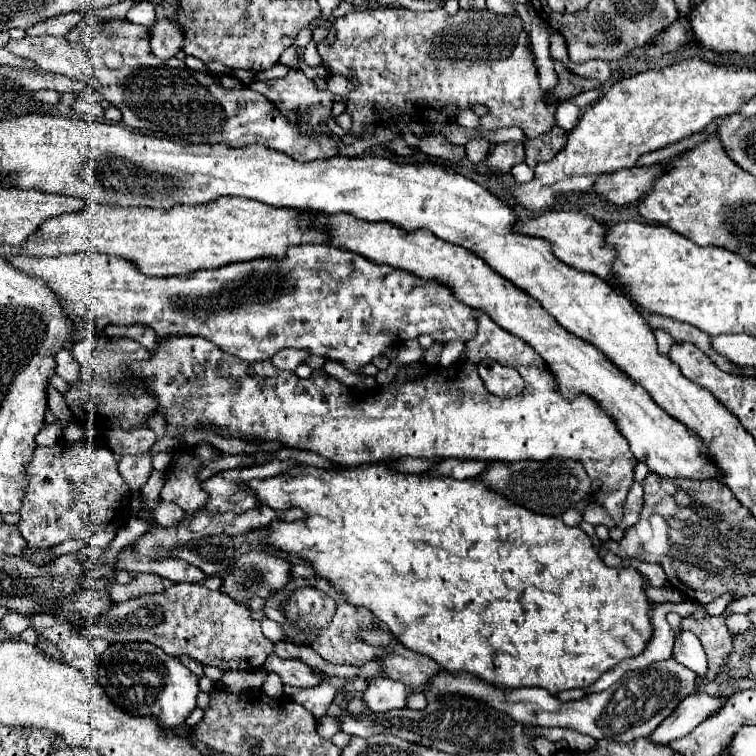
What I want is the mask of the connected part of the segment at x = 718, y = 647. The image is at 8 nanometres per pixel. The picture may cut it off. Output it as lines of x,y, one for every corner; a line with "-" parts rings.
688,616
682,620
682,628
692,630
698,636
698,640
702,642
704,652
708,656
708,674
706,674
706,678
698,678
698,684
700,682
706,684
706,682
714,680
718,676
718,672
722,670
726,656
732,652
732,636
726,630
724,616
706,616
700,622
696,622

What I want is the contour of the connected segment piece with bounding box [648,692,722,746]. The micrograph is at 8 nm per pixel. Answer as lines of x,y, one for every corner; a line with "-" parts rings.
700,692
698,696
688,696
682,704
652,732
648,738
656,746
668,746
672,740
678,740
690,734
706,716
714,714
722,706
718,696

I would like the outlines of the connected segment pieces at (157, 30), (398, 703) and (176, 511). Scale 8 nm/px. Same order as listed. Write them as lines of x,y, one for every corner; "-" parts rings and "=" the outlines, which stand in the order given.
156,18
150,34
152,34
150,38
152,52
158,54
160,58
172,58
184,46
182,30
176,26
176,22
168,18
=
374,678
370,688
364,692
362,700
372,712
388,712
406,706
408,692
402,682
390,678
=
158,500
150,514
152,514
152,522
158,524
158,526
176,524
184,516
182,508
178,508
174,502
166,502
166,500

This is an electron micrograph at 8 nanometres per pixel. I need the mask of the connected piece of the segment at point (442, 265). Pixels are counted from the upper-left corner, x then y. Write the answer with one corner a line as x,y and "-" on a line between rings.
350,214
326,216
326,220
334,224
334,236
342,240
342,248
362,254
368,260
414,272
420,278
440,280
442,284
448,284
454,290
460,302
486,312
494,322
498,322
498,326
526,340
544,358
550,372
558,380
558,390
568,400
572,400
576,394
588,394
596,402
602,402
602,406
606,406
606,412
610,412
610,416
618,424
618,430
630,442
632,454
636,456
636,460
644,462
650,472
662,478
724,478
718,464
710,460
710,454
702,446
702,440
692,430
688,430
684,424
680,424
662,408
658,408
658,404
654,404
648,392
640,384
632,382
624,372
620,372
598,348
562,328
542,308
542,304
538,304
538,300
530,298
524,290
502,278
474,252
440,240
438,236
426,230
406,234
402,232
402,228
396,228
390,222
366,222

